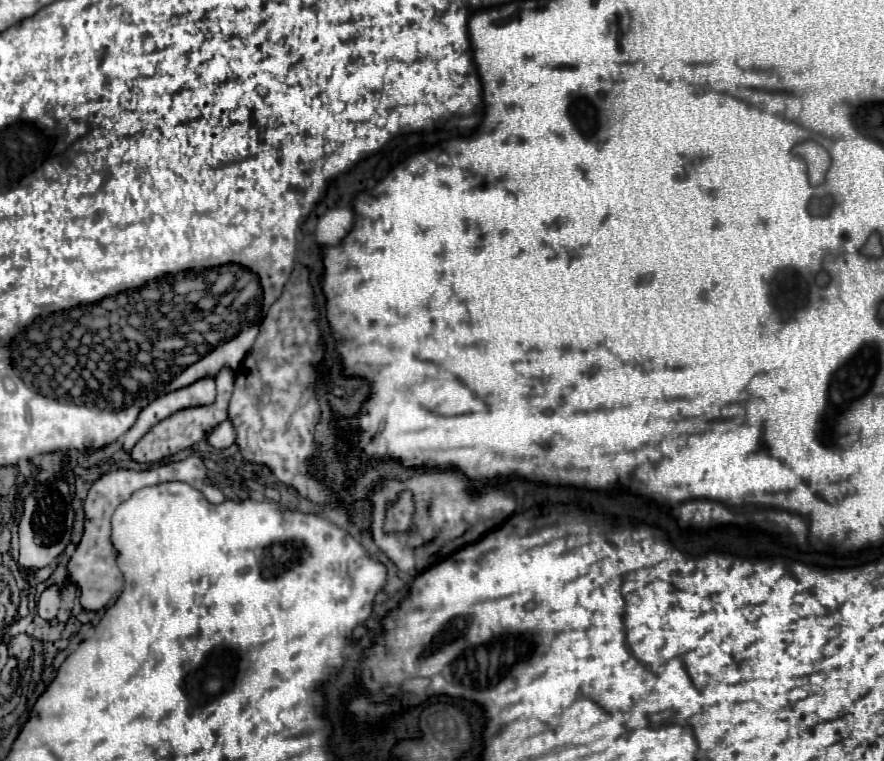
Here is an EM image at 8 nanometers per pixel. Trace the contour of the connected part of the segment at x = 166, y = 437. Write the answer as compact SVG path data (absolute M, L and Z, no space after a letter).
M230 369L220 371L220 375L216 377L218 397L216 397L214 405L206 405L206 407L198 407L198 409L184 409L184 411L178 411L178 413L170 415L168 419L160 421L158 425L154 425L154 429L150 429L150 433L146 433L146 437L142 437L142 441L138 441L138 445L134 445L132 459L136 463L156 463L156 461L162 461L164 457L170 457L170 455L202 441L208 433L212 433L212 429L216 425L220 425L228 417L228 401L230 401L232 387L234 387L234 373Z

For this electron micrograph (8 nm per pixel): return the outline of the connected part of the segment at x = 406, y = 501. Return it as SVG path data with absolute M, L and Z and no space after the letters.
M402 491L398 499L388 503L386 507L384 531L386 533L408 531L412 527L412 515L414 515L414 497L410 491Z

